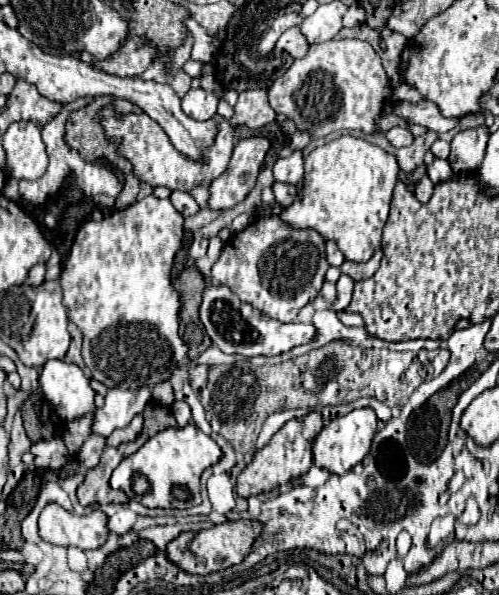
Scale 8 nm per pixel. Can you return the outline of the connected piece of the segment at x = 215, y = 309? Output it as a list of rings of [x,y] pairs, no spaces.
[[[208,283],[202,293],[200,321],[216,347],[220,347],[224,353],[238,353],[244,357],[280,355],[296,345],[308,343],[316,335],[310,323],[280,323],[276,319],[270,319],[252,305],[242,303],[228,287],[216,287],[212,283]]]

